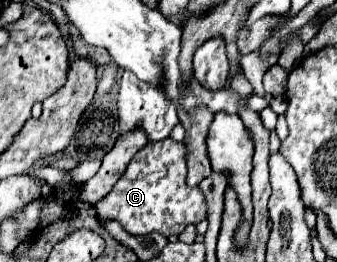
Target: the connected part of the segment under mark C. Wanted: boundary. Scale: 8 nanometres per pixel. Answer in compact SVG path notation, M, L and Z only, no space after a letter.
M172 138L148 142L128 164L124 176L114 188L96 202L100 220L118 220L126 232L144 236L160 232L164 236L180 234L188 224L198 224L206 218L204 192L186 184L186 146Z

